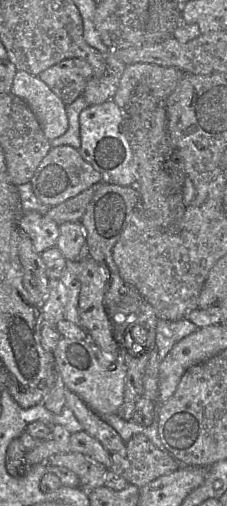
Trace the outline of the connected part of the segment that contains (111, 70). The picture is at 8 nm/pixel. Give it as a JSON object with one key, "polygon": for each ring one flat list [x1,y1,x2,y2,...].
{"polygon":[[109,50,109,54,106,54,106,70,104,74,101,77,92,77,88,81,83,91,82,95,85,98,86,102,88,103,88,106,101,104,113,98,118,88,119,81,125,67,126,67,126,64,118,60,116,57,110,55,110,50]]}

